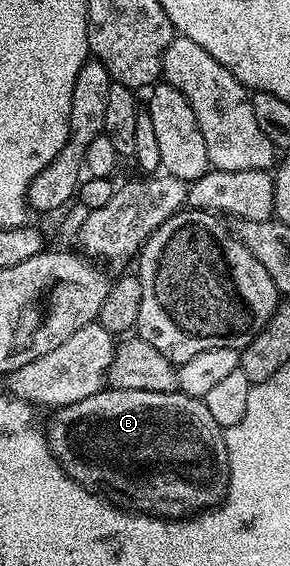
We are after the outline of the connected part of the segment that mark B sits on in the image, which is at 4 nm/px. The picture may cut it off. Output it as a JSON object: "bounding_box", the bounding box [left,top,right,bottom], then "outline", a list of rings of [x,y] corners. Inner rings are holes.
{"bounding_box":[44,387,228,518],"outline":[[[107,387],[105,390],[92,394],[92,398],[84,398],[80,402],[75,404],[69,404],[66,408],[59,408],[53,413],[54,416],[50,420],[50,425],[45,425],[44,431],[46,434],[46,441],[50,444],[50,452],[58,459],[58,465],[61,466],[67,474],[73,478],[76,482],[80,482],[80,486],[90,489],[91,492],[97,492],[101,494],[105,499],[129,510],[132,512],[142,512],[146,516],[164,516],[167,518],[182,518],[187,515],[191,510],[206,510],[211,506],[217,506],[222,503],[225,494],[226,486],[228,483],[228,465],[226,462],[226,437],[224,435],[224,429],[216,422],[216,418],[212,418],[211,412],[208,410],[205,399],[197,396],[189,396],[186,392],[181,390],[175,390],[172,392],[159,392],[155,394],[152,390],[124,390],[123,388],[111,388]]]}

